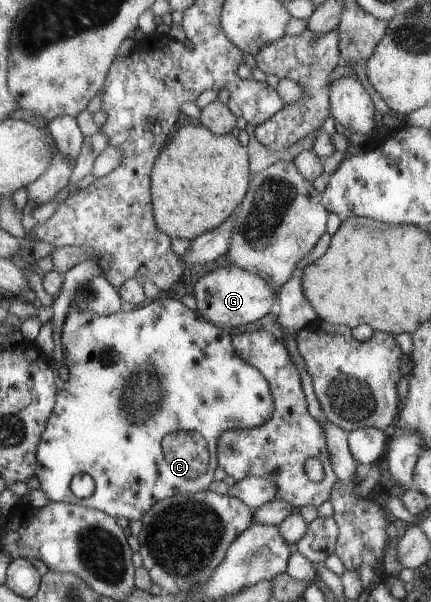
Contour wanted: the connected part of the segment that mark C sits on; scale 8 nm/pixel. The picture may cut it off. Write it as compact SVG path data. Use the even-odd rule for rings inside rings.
M157 296L156 300L144 307L138 307L130 312L119 310L112 315L96 315L90 311L74 309L69 307L66 313L66 319L62 323L60 343L62 343L62 363L68 370L68 378L63 383L58 384L54 406L46 427L40 435L38 448L35 456L35 477L39 482L40 491L48 499L48 502L60 502L66 504L77 504L86 508L96 508L100 512L106 513L111 517L116 517L123 522L129 522L140 519L144 513L151 509L152 505L160 500L182 495L182 493L196 493L207 490L212 484L212 471L216 465L216 451L218 447L218 437L226 429L249 429L262 425L270 413L272 413L271 389L264 381L264 377L244 363L232 351L232 343L228 333L224 333L218 326L212 325L206 319L200 316L198 311L186 309L180 301L168 299L165 296ZM77 473L89 475L96 487L96 491L85 499L77 499L69 489L72 477Z

